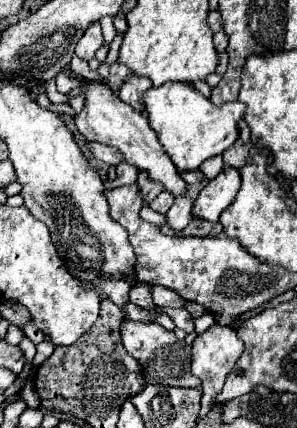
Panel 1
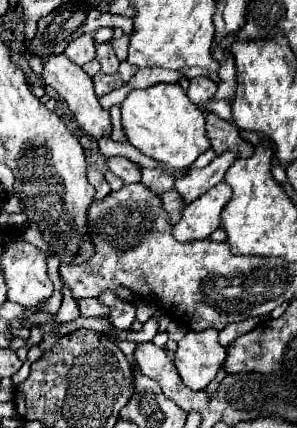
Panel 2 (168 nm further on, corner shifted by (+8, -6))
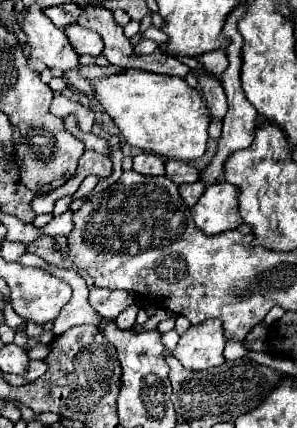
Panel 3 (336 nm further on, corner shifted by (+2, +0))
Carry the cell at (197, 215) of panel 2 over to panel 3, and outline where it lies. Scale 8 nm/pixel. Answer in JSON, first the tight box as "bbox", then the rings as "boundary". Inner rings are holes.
{"bbox":[192,182,244,234],"boundary":[[[228,182],[208,186],[192,208],[192,218],[204,234],[220,234],[238,228],[244,220],[238,212],[236,186]]]}

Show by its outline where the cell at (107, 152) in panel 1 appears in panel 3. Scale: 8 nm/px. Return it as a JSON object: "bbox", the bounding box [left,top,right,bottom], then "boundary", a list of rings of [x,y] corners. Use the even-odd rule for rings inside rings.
{"bbox":[134,152,164,176],"boundary":[[[142,152],[134,158],[134,170],[148,176],[164,176],[164,160],[156,154]]]}

